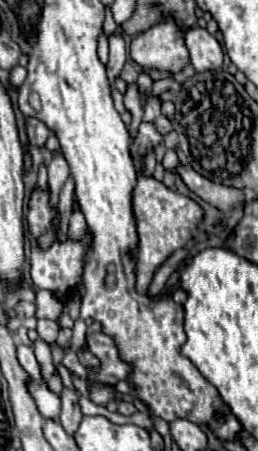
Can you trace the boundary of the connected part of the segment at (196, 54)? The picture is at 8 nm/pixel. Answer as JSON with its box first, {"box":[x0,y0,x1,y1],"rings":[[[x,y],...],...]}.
{"box":[186,27,224,71],"rings":[[[192,27],[186,33],[186,47],[190,51],[190,65],[194,71],[216,71],[224,63],[224,51],[214,35],[202,27]]]}

